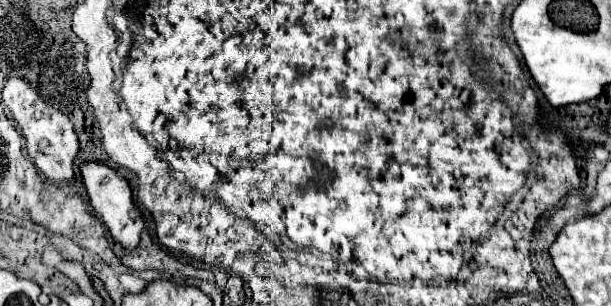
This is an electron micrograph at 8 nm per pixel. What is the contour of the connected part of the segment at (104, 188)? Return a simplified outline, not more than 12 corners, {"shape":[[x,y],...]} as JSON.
{"shape":[[101,163],[81,165],[93,215],[115,243],[137,249],[145,219],[129,183]]}

